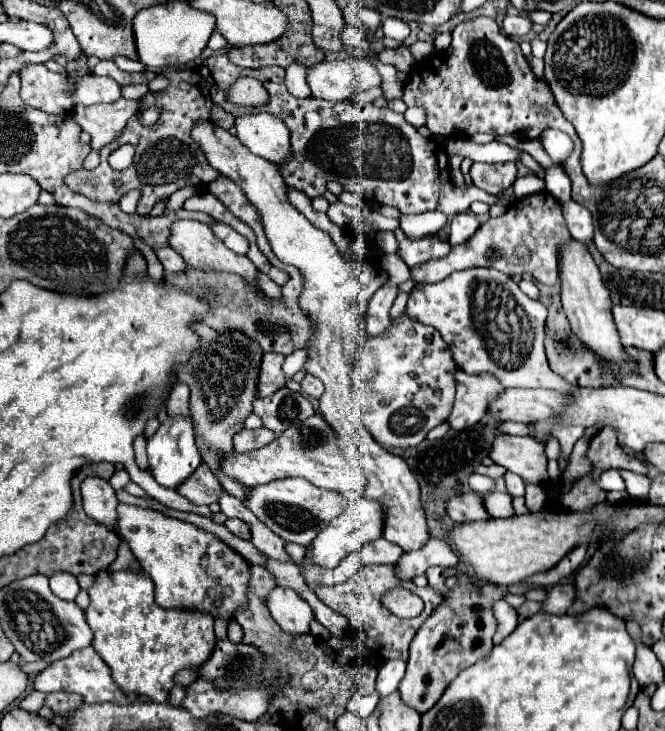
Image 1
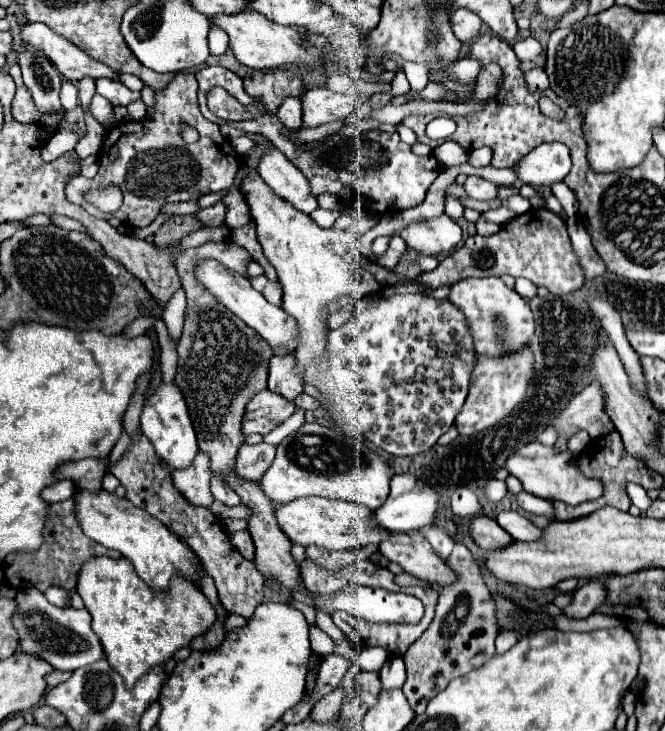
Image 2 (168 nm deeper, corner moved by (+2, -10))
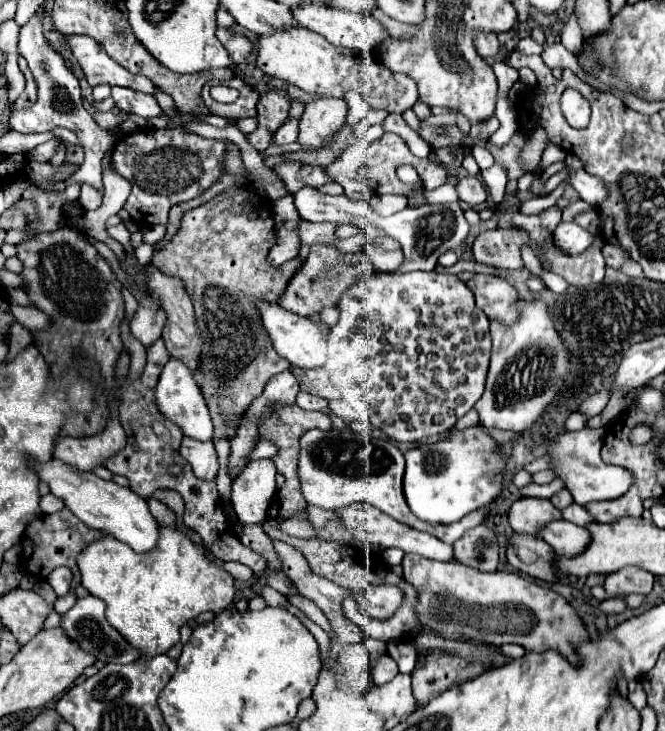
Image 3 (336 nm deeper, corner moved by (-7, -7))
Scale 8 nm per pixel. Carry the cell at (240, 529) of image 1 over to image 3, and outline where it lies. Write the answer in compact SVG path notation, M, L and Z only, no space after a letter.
M241 525L243 533L241 533L241 543L249 549L253 549L255 553L259 553L261 557L267 559L271 569L279 569L279 559L273 551L273 541L271 537L267 537L267 533L263 533L261 525Z

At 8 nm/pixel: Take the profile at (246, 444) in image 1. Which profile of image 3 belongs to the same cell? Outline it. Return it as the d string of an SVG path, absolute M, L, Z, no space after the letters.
M271 459L251 461L233 481L231 503L243 523L261 523L275 497L275 463Z

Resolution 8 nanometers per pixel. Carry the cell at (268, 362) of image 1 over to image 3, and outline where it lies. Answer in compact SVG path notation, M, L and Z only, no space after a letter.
M293 367L291 373L299 381L301 391L325 397L325 399L339 399L339 391L331 385L327 373L323 369L299 369Z

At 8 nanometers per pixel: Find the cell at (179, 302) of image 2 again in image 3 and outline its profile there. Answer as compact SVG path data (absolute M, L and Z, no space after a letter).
M169 357L169 363L163 367L155 387L155 399L159 413L171 423L175 423L183 431L183 435L195 441L209 441L209 437L213 437L213 423L209 417L207 403L199 391L199 385L195 383L191 371L183 363L179 363L177 357Z

